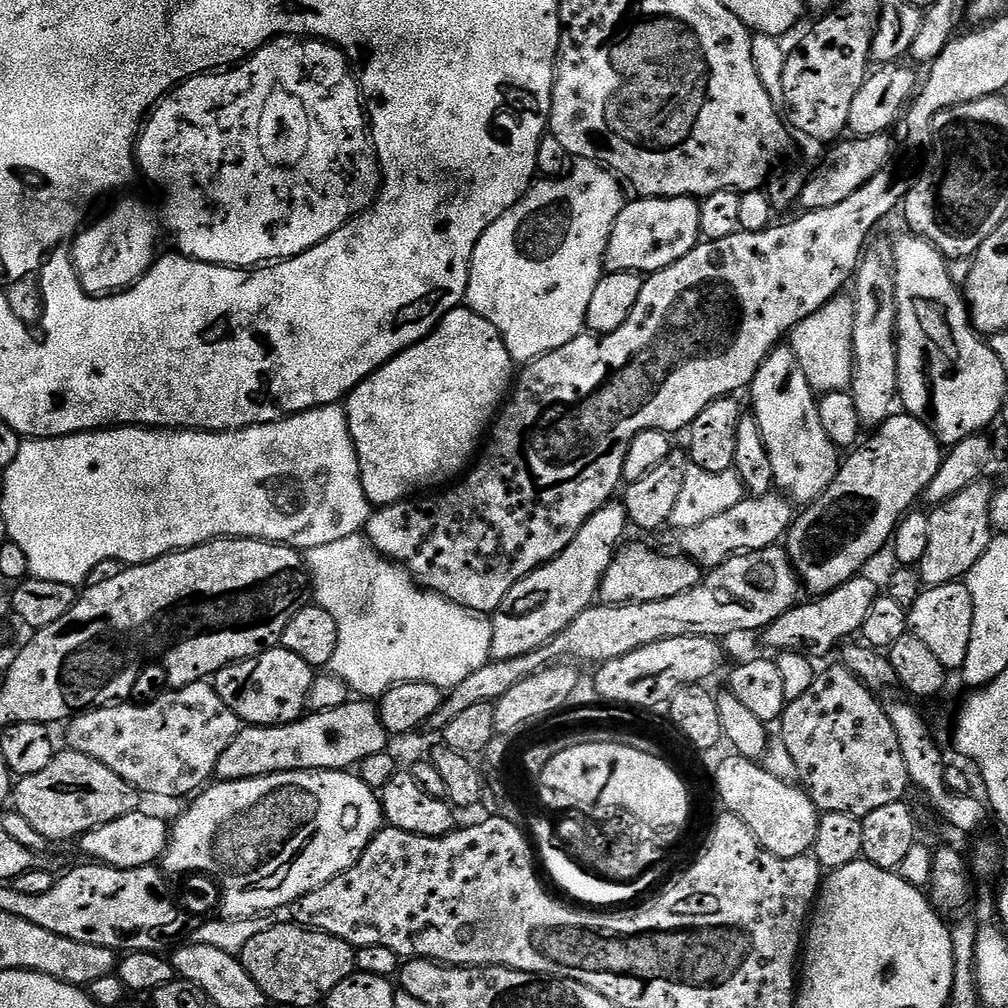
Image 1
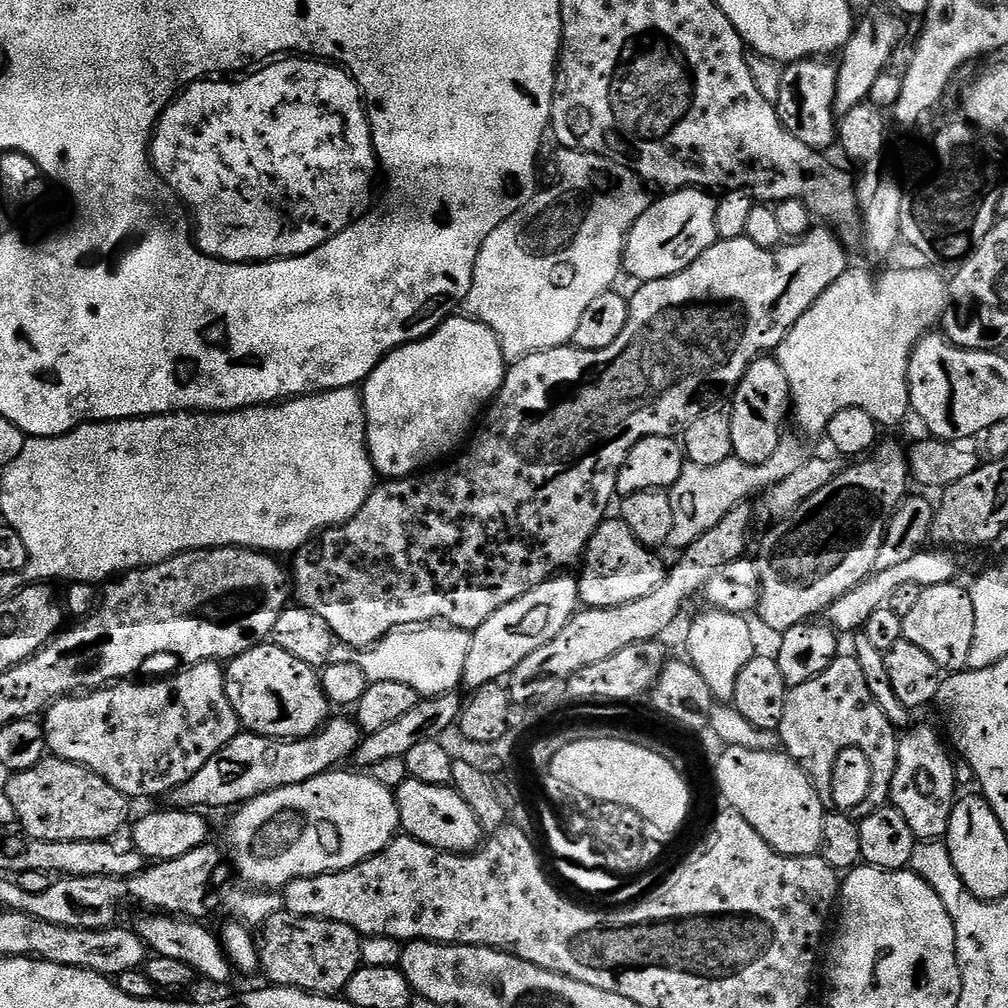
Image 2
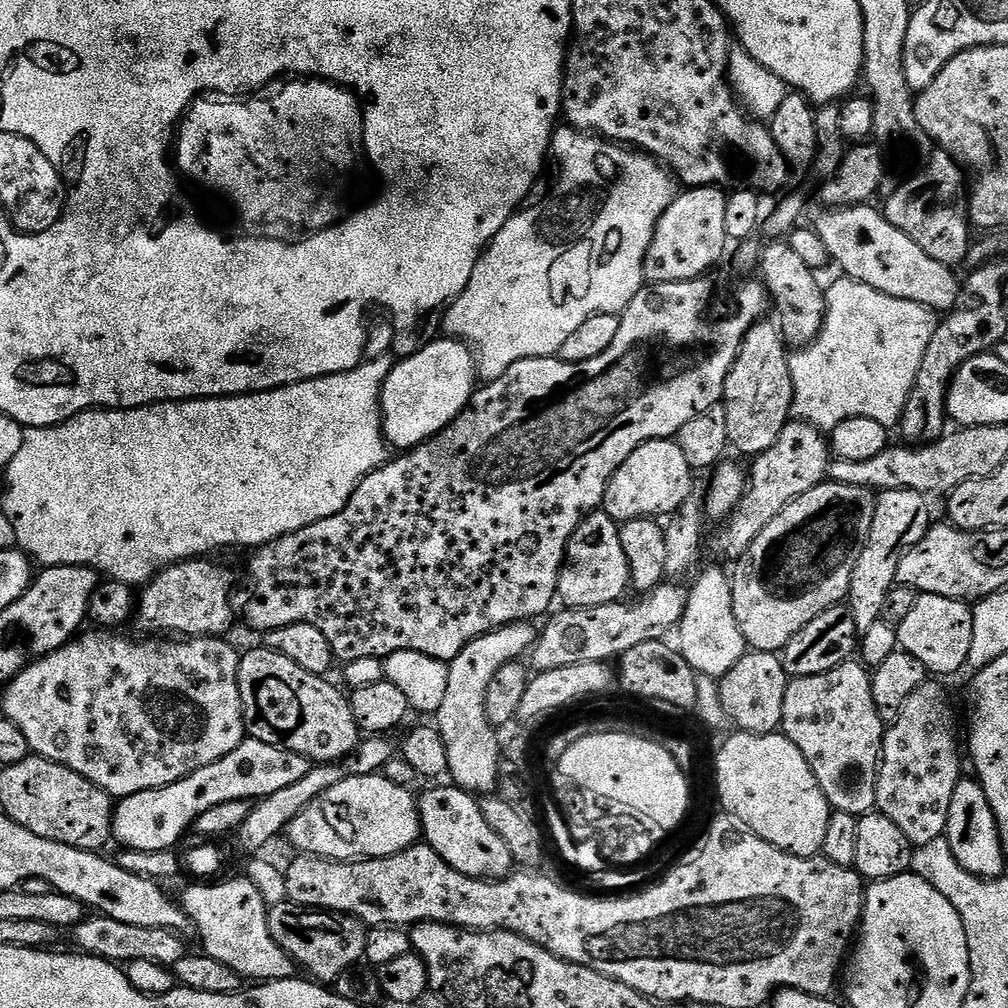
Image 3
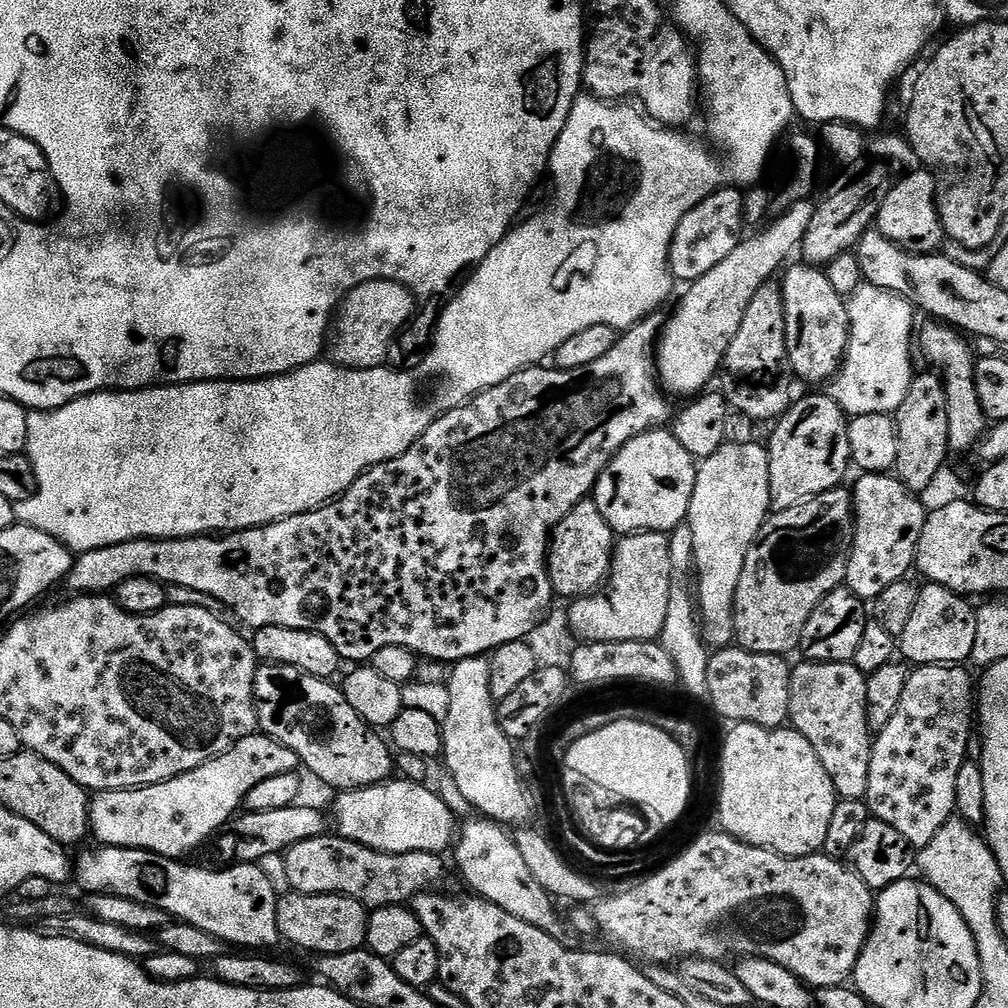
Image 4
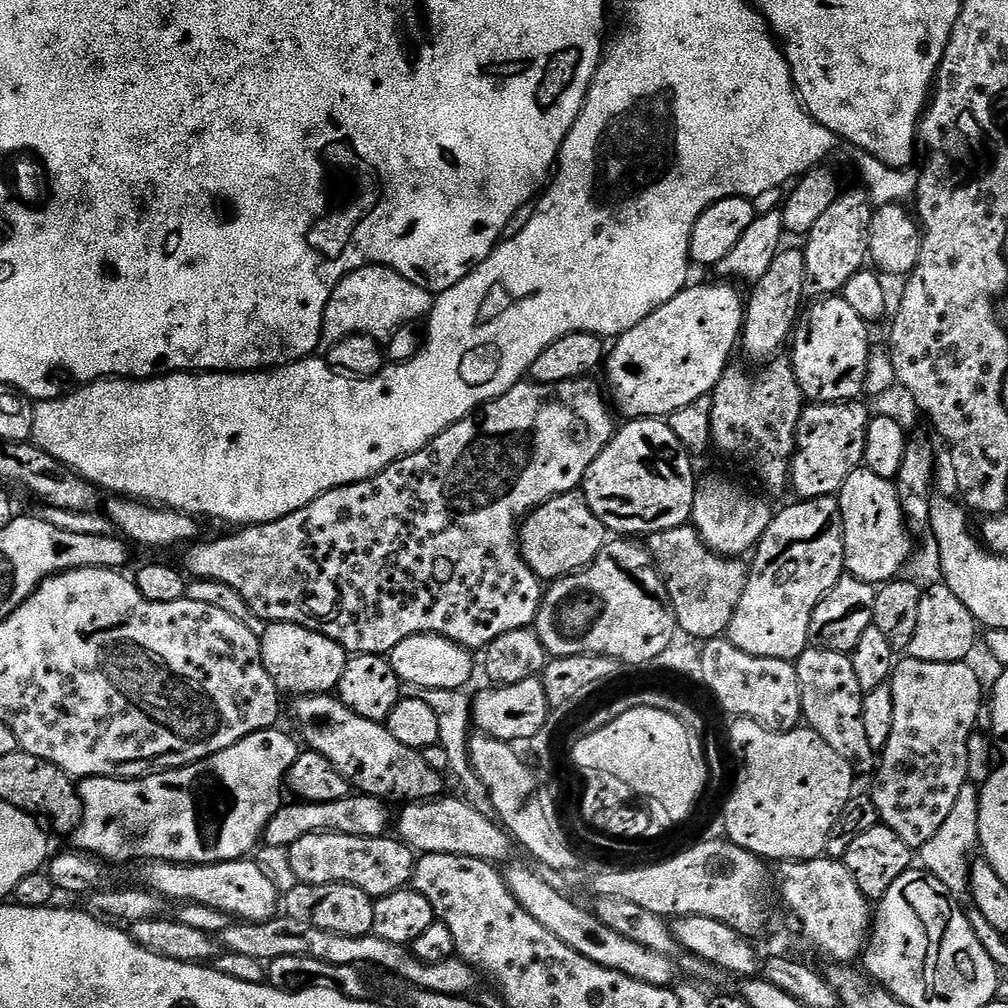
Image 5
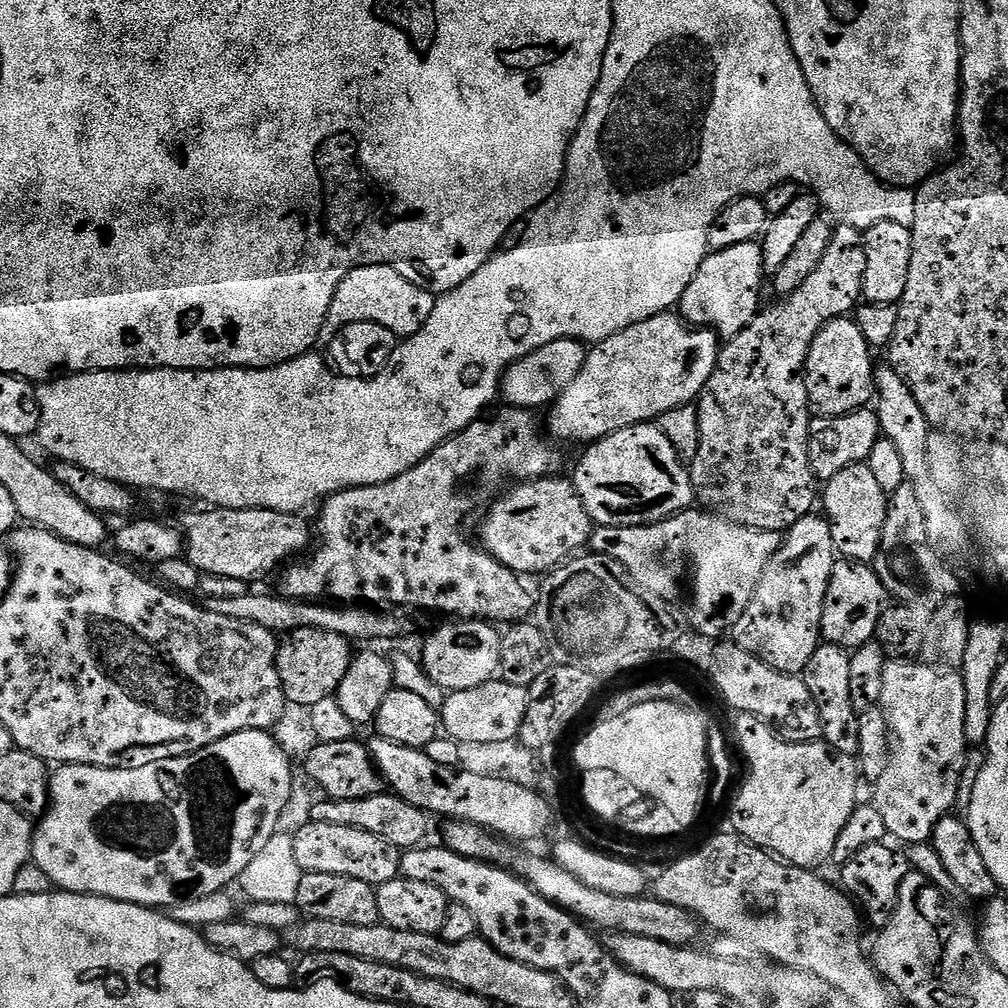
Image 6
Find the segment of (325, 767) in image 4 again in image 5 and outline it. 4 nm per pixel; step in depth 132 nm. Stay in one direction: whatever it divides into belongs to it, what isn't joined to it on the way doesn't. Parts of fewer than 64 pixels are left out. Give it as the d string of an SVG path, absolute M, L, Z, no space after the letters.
M332 694L301 696L295 701L295 704L296 716L300 719L301 737L299 736L299 739L301 741L304 739L308 743L305 745L311 751L322 754L322 758L326 758L334 766L334 770L338 770L338 774L342 774L342 778L346 778L357 793L376 796L385 802L393 802L392 800L423 802L445 795L445 777L438 770L430 770L430 766L426 766L423 751L410 746L402 746L402 742L398 742L398 738L394 738L394 734L390 734L388 727L381 721L367 720L354 714L354 710L350 710Z

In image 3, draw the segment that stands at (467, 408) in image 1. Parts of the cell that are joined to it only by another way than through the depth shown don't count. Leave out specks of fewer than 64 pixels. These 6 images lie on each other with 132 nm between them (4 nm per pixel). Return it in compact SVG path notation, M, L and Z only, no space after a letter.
M443 338L433 344L425 343L414 355L401 359L392 369L387 369L380 389L380 414L382 417L382 436L393 449L407 450L417 448L422 442L429 440L431 436L437 436L439 432L458 414L462 414L465 406L472 401L472 393L478 387L478 373L476 361L471 348L462 340L455 338Z

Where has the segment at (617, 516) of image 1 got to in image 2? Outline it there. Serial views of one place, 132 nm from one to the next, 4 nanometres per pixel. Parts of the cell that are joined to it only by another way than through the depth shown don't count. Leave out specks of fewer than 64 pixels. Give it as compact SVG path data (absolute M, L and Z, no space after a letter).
M557 574L551 580L542 582L530 590L530 594L510 602L510 606L502 606L498 614L490 614L490 618L476 628L472 633L470 654L464 663L463 687L465 684L468 690L475 690L511 677L526 654L534 654L538 646L546 646L546 642L562 634L566 622L570 622L572 615L581 607L580 581L575 575L568 575L572 574Z

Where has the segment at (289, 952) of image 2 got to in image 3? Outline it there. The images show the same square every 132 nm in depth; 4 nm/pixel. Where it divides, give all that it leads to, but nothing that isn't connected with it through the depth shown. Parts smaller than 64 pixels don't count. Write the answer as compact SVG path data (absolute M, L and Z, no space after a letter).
M291 902L273 904L268 909L268 925L270 934L286 954L296 961L301 969L304 968L309 977L316 982L335 982L339 980L344 972L353 971L357 967L356 963L364 960L366 950L366 938L368 928L360 920L355 920L353 916L343 916L340 912L325 912L318 908L303 908Z

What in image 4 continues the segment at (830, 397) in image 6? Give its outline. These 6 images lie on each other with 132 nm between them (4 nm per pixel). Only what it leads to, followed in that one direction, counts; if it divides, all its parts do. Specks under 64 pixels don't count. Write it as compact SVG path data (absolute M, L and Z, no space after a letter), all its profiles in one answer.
M797 262L785 274L782 291L786 314L786 350L791 375L797 381L823 385L839 372L844 356L848 353L850 318L845 297L834 290L827 271L803 262Z

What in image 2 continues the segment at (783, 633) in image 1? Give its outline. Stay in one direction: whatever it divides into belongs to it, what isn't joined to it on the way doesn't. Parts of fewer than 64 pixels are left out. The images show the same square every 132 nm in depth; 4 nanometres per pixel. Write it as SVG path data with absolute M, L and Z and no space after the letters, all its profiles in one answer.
M931 548L921 550L912 558L902 562L899 566L879 569L867 577L862 583L855 587L854 590L848 591L840 599L835 602L824 613L827 623L841 633L859 631L863 629L870 615L874 614L874 610L878 610L887 605L890 594L894 594L899 586L904 585L922 585L928 587L930 585L944 585L951 583L957 576L956 574L956 558L946 548Z

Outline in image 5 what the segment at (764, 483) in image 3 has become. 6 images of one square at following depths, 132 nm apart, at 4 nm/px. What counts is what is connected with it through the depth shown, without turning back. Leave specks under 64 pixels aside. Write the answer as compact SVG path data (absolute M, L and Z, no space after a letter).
M846 400L842 404L809 403L805 407L804 412L798 418L796 450L792 453L792 470L790 473L791 491L796 491L800 500L836 496L849 474L863 465L869 419L870 411L868 412L867 406L860 400Z

